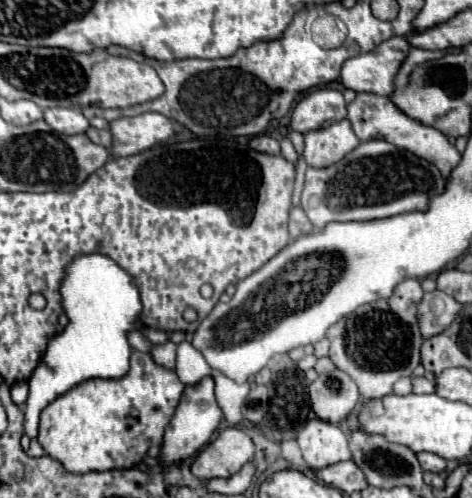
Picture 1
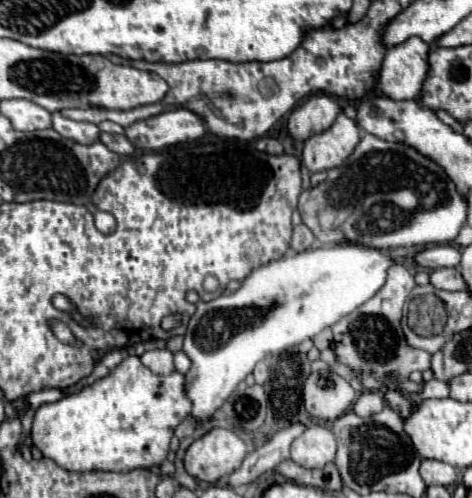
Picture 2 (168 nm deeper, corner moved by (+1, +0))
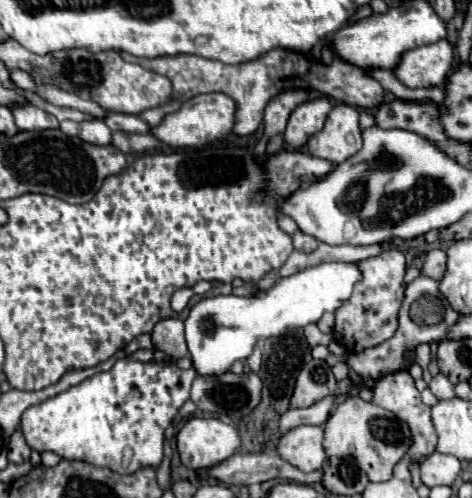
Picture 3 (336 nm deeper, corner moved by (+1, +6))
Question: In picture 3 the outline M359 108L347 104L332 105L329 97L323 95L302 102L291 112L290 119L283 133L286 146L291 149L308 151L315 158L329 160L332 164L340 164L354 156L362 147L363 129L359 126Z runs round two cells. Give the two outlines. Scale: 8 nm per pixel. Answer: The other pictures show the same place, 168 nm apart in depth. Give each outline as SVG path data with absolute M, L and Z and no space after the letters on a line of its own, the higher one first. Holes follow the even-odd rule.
M325 95L312 100L307 99L296 106L290 114L286 131L283 133L286 146L304 150L312 135L322 130L332 108L329 97Z
M343 103L333 105L322 130L308 140L306 151L335 165L354 156L363 144L358 119L359 108Z

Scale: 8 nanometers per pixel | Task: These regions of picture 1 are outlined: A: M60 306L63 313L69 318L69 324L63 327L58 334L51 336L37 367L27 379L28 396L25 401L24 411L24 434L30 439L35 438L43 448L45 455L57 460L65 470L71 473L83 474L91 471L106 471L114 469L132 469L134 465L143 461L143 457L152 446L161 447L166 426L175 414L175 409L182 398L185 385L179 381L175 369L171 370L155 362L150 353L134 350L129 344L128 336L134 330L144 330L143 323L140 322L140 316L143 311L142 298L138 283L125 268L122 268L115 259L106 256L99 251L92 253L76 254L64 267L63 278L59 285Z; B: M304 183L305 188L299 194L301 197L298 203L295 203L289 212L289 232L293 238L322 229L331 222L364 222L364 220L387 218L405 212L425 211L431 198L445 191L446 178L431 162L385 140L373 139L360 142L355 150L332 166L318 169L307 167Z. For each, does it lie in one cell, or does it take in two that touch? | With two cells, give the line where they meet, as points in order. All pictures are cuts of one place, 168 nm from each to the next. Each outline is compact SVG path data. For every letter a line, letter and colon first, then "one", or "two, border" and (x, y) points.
A: two, border (133, 349), (131, 367), (121, 377), (85, 379), (53, 399), (40, 412), (36, 438)
B: two, border (298, 203), (306, 216), (315, 229)

